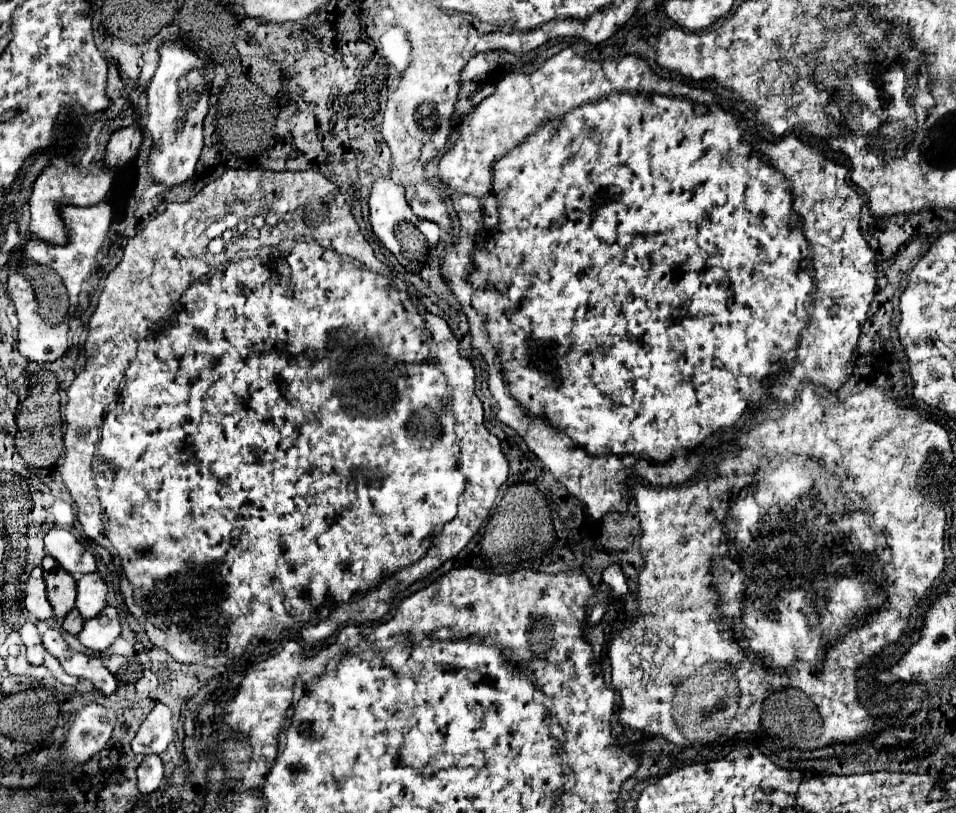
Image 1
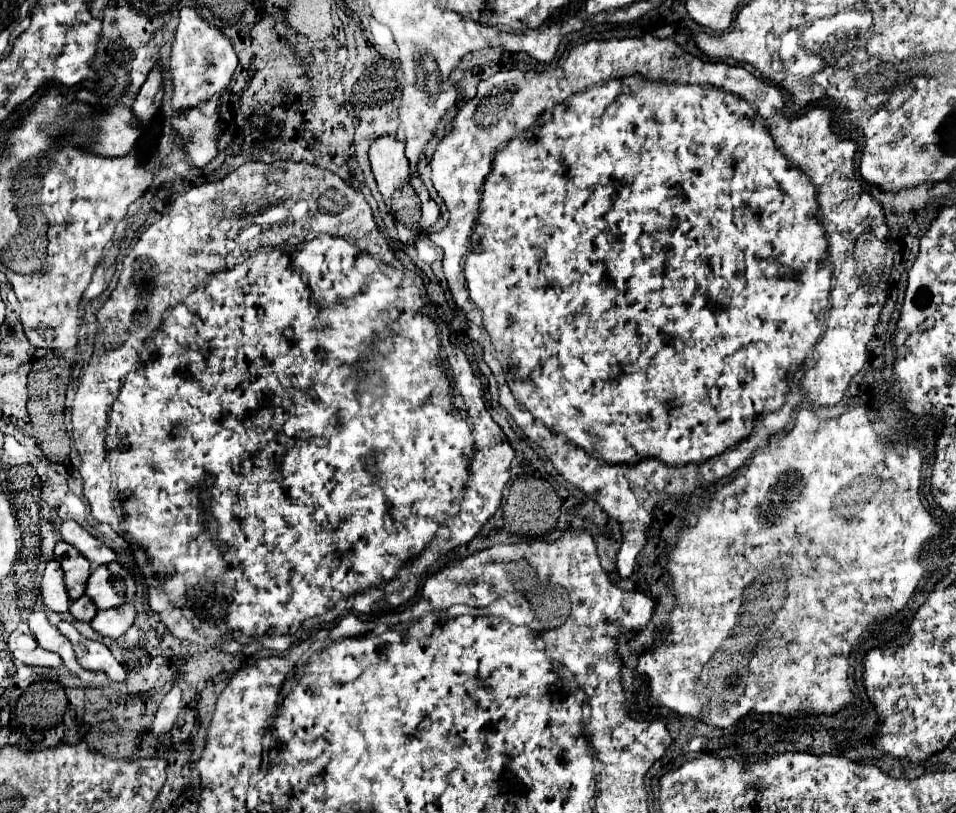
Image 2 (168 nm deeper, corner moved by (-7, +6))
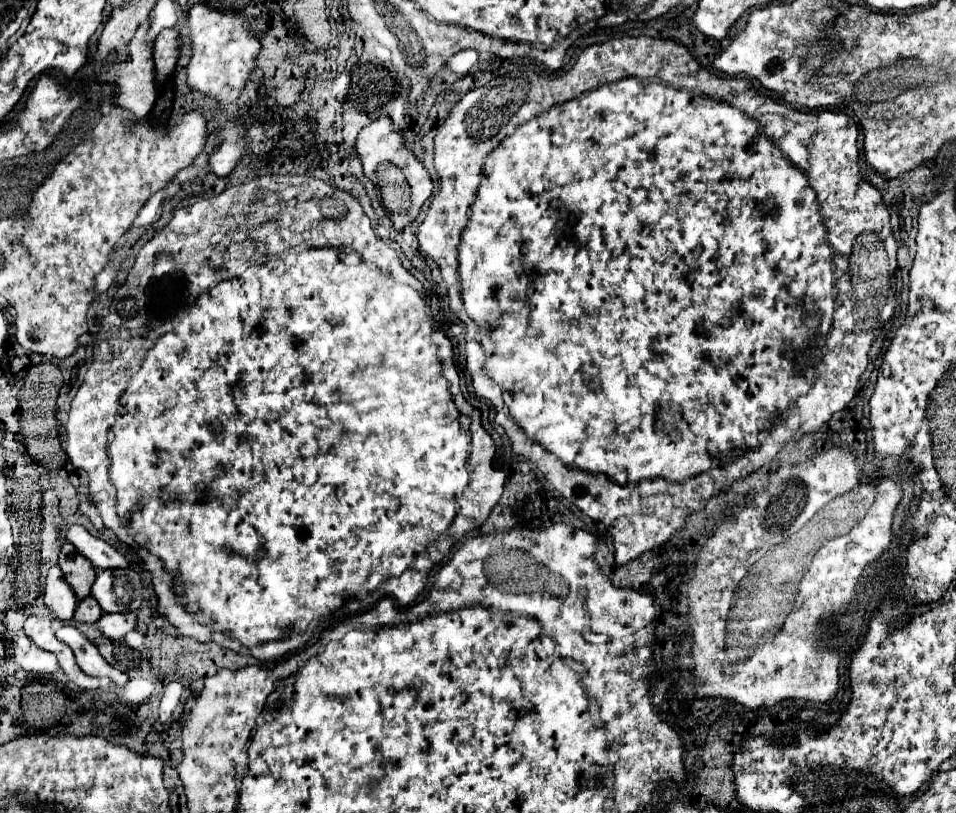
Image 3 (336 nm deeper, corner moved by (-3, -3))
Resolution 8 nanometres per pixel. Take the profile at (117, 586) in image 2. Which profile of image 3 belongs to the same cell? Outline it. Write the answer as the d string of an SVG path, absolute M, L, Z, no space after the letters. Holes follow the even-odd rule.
M131 569L99 571L91 597L97 599L103 613L129 613L137 611L143 601L143 585Z

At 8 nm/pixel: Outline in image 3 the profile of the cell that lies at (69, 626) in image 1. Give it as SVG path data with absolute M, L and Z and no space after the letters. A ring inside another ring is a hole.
M85 597L83 601L79 601L77 609L75 609L75 621L79 623L95 623L103 613L99 611L99 603L95 603L95 599Z

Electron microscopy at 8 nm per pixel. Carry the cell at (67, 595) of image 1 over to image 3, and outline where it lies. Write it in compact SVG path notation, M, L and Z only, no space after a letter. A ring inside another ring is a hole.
M65 543L61 547L59 553L59 567L65 575L65 581L71 585L73 593L77 595L77 599L85 599L89 595L91 583L95 581L95 569L91 567L91 563L87 563L87 559L83 559L83 555L79 555L71 543Z

